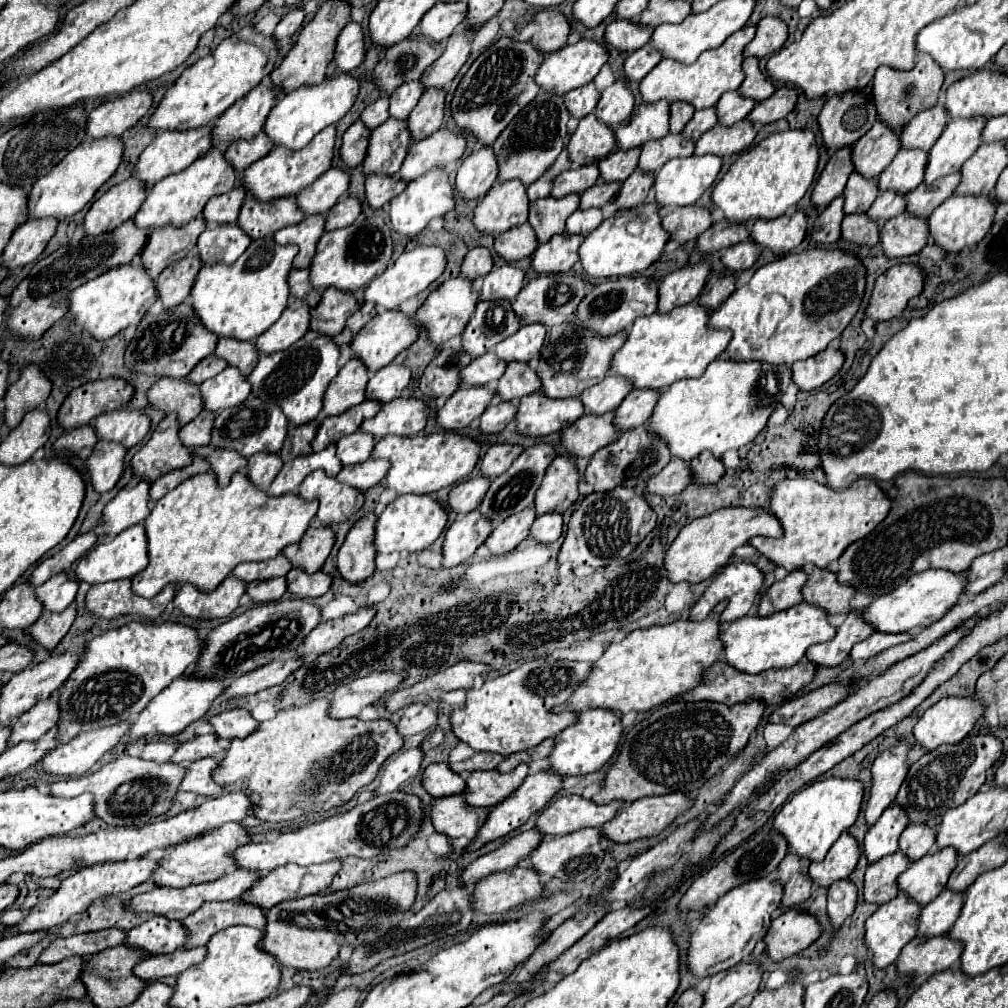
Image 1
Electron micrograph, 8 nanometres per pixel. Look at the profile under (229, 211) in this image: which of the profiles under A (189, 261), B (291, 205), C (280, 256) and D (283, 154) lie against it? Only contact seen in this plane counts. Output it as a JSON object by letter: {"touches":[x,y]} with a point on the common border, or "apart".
{"A":"apart","B":{"touches":[241,207]},"C":"apart","D":{"touches":[243,187]}}

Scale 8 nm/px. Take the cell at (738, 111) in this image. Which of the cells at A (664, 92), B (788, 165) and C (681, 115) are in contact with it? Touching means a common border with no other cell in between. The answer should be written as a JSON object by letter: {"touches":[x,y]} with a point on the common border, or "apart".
{"A":{"touches":[723,94]},"B":"apart","C":"apart"}

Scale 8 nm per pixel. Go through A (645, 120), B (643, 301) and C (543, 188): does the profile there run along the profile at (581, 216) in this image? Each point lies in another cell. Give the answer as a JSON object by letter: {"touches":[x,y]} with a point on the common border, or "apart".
{"A":"apart","B":"apart","C":"apart"}

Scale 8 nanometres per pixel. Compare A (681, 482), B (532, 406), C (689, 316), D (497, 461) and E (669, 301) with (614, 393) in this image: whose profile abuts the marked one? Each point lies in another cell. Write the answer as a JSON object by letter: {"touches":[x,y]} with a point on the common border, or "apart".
{"A":"apart","B":{"touches":[582,403]},"C":{"touches":[623,376]},"D":"apart","E":"apart"}

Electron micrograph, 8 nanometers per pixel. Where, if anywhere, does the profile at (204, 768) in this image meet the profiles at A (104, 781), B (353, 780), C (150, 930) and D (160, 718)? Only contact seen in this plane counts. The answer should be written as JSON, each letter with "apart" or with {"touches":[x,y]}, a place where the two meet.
{"A":{"touches":[181,779]},"B":{"touches":[213,779]},"C":"apart","D":"apart"}

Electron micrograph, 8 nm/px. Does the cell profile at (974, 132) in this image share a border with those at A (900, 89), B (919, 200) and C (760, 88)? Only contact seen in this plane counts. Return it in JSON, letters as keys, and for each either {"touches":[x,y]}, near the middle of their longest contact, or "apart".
{"A":"apart","B":{"touches":[940,176]},"C":"apart"}

